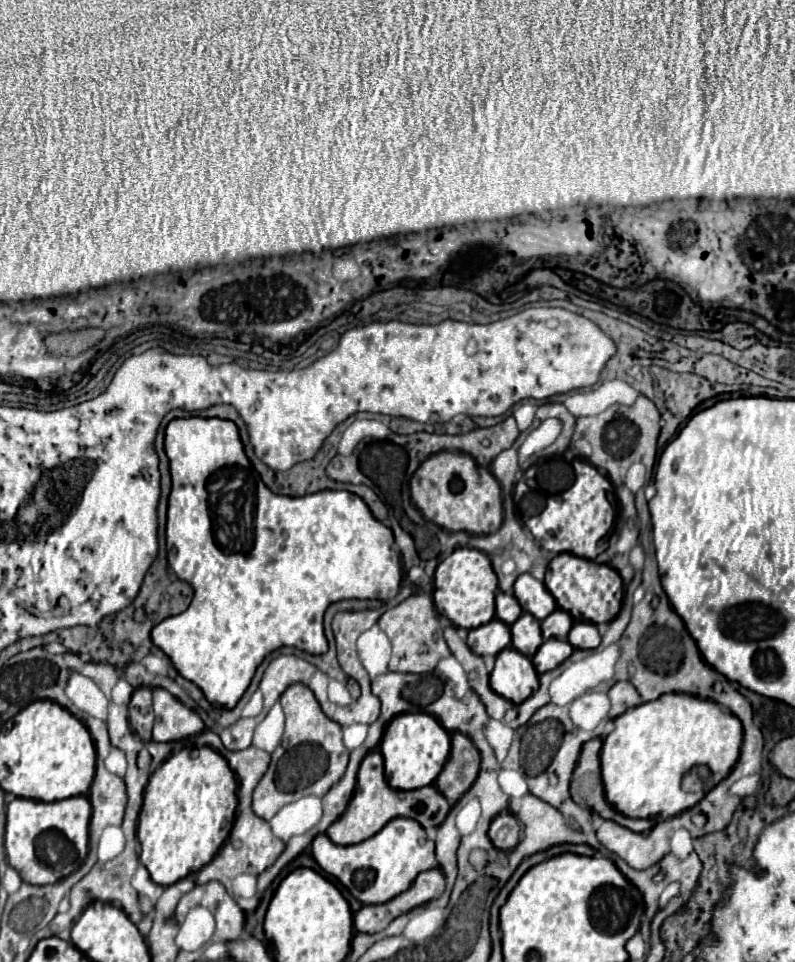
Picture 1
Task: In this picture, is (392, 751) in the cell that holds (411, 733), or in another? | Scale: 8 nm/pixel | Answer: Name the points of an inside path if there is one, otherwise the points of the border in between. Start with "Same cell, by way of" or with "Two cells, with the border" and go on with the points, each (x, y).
Same cell, by way of (408, 748), (392, 753)

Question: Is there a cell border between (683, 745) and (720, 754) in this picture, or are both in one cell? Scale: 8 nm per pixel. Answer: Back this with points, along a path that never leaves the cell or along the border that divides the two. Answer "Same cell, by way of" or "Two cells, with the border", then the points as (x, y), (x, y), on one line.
Same cell, by way of (701, 757)

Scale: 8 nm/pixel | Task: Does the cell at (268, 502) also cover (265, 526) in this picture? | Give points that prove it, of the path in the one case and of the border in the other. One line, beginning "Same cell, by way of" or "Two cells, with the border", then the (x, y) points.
Same cell, by way of (260, 513)

